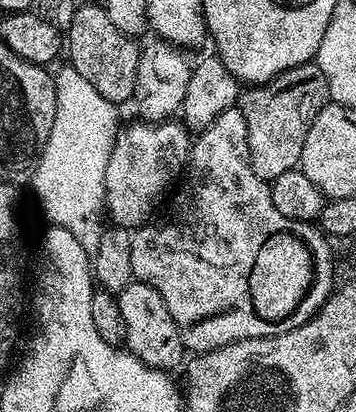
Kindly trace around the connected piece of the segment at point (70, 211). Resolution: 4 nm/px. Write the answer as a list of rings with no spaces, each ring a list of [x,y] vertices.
[[[70,63],[64,65],[60,74],[55,74],[54,80],[56,114],[43,138],[32,185],[45,215],[52,220],[51,224],[70,231],[85,249],[94,251],[102,232],[100,216],[103,218],[106,213],[104,180],[106,163],[110,163],[118,132],[117,106],[102,99],[102,95],[98,95],[94,86],[83,75],[78,75]]]

